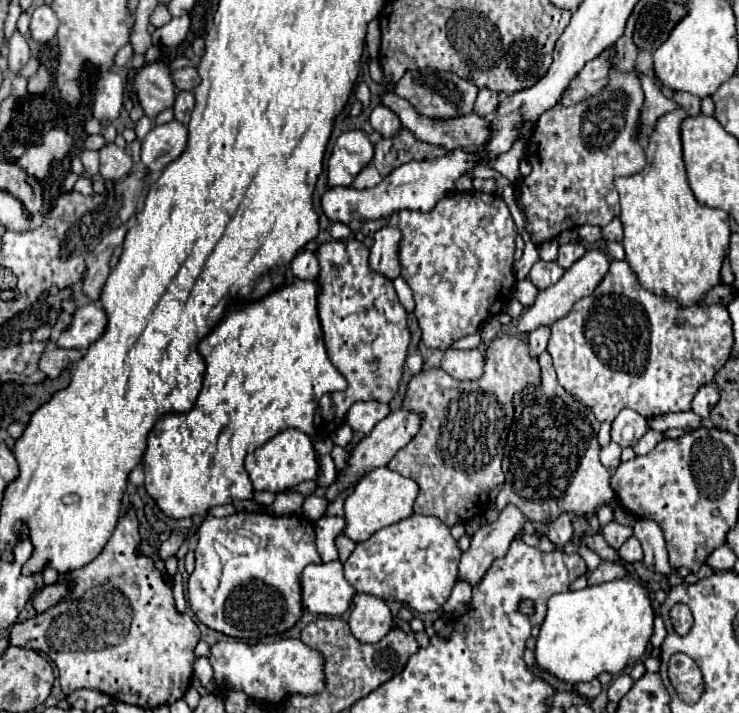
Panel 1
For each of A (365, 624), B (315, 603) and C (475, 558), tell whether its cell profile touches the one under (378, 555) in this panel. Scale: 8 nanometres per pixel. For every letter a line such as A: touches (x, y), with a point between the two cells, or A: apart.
A: touches (373, 595)
B: touches (348, 579)
C: touches (458, 565)

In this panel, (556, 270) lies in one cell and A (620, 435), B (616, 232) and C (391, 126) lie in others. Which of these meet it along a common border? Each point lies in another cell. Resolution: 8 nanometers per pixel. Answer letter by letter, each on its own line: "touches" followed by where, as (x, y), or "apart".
A: apart
B: apart
C: apart

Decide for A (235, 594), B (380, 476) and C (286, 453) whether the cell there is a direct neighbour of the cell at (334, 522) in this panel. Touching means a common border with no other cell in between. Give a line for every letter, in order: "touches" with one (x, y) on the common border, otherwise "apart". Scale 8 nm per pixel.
A: touches (319, 554)
B: touches (345, 523)
C: apart

